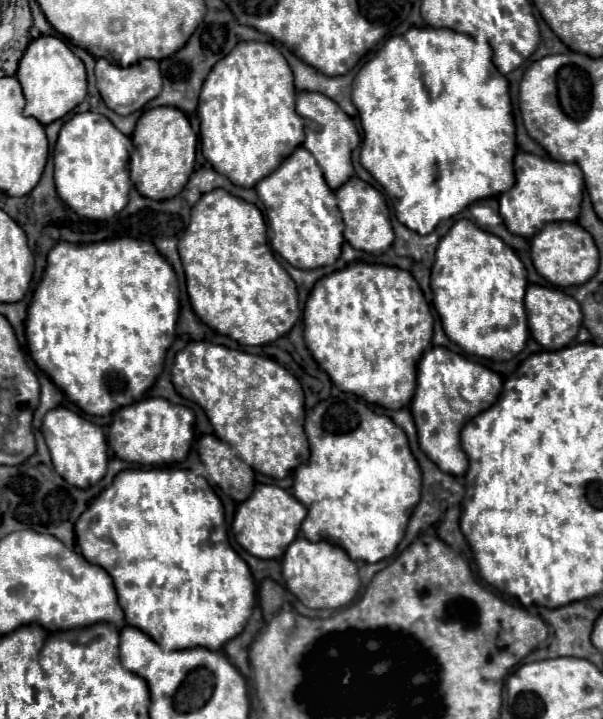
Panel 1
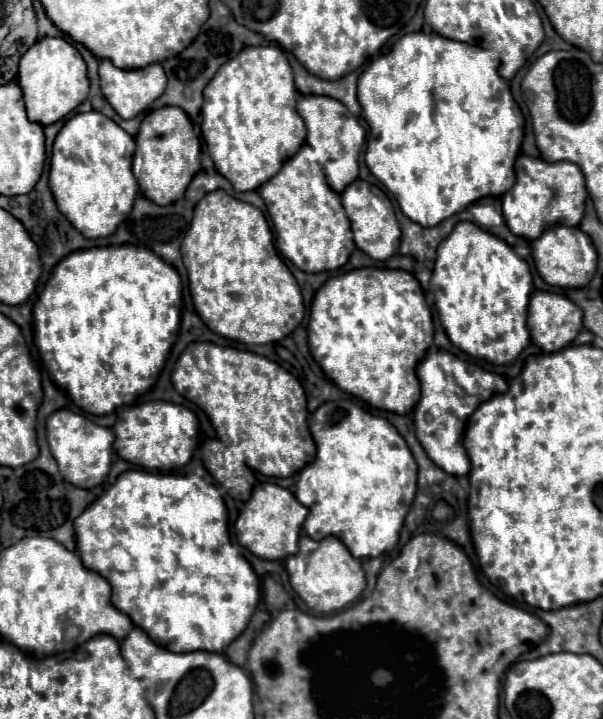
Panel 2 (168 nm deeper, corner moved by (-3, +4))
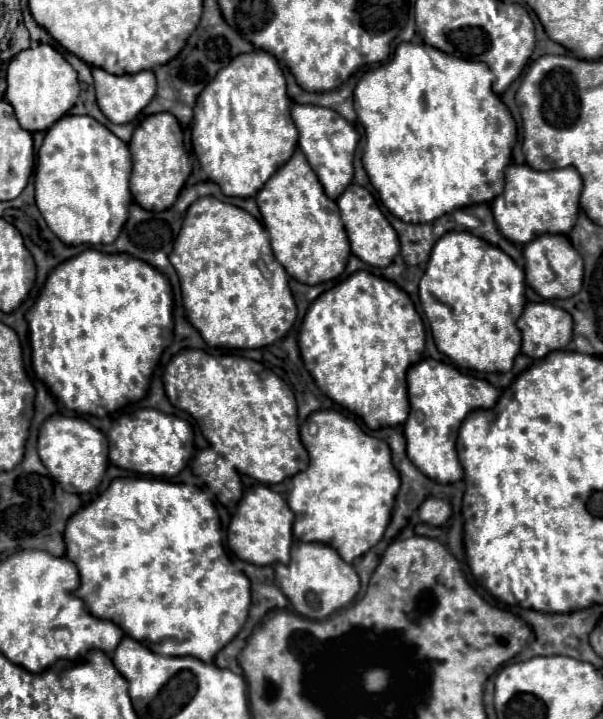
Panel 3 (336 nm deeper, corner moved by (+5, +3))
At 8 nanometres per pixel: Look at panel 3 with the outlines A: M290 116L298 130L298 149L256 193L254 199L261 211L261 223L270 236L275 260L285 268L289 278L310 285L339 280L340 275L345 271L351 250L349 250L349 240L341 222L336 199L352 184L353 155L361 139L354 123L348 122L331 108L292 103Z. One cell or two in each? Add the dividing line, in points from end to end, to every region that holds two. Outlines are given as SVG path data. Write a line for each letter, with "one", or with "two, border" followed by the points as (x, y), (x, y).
A: two, border (298, 149), (302, 151), (323, 190), (335, 200)

